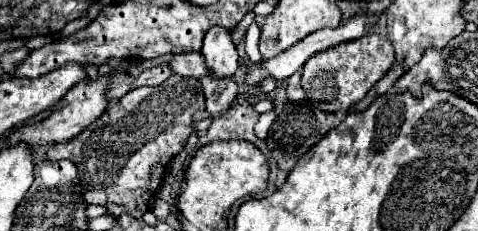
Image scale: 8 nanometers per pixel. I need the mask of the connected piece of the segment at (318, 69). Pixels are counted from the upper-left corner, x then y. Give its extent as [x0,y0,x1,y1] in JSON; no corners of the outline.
[302,34,394,112]

